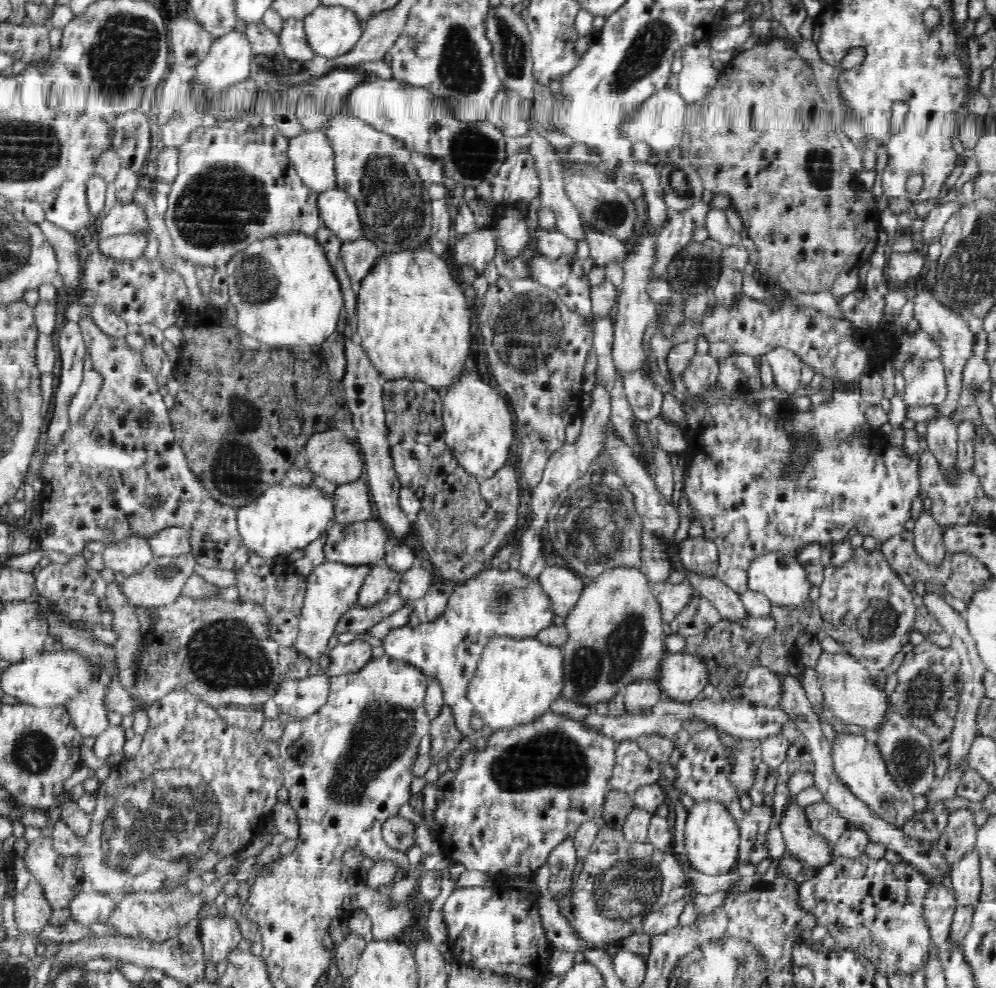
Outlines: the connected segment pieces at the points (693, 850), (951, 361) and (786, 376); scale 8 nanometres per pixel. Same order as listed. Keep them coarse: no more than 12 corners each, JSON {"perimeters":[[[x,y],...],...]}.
{"perimeters":[[[717,800],[687,810],[685,851],[702,874],[734,871],[737,821]],[[916,283],[914,318],[940,347],[947,384],[936,419],[950,418],[963,391],[974,333]],[[783,346],[762,360],[771,366],[775,386],[790,395],[799,383],[802,362]]]}

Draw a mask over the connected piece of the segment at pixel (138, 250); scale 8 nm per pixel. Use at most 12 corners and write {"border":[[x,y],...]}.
{"border":[[148,234],[98,240],[106,257],[136,259],[149,248]]}

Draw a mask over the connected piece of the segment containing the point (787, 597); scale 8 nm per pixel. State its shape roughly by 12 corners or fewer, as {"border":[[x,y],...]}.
{"border":[[781,550],[754,556],[747,586],[799,606],[812,587],[804,563]]}

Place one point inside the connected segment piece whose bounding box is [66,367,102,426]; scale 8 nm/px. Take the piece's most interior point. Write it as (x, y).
(84, 397)

